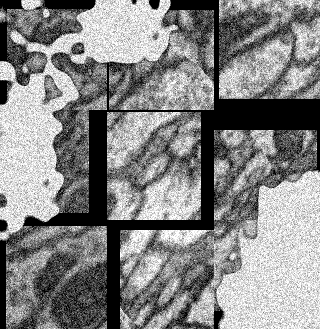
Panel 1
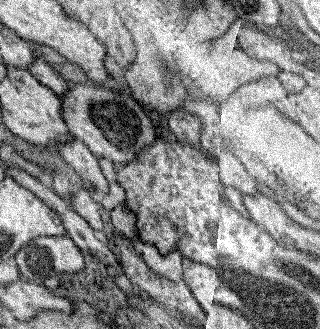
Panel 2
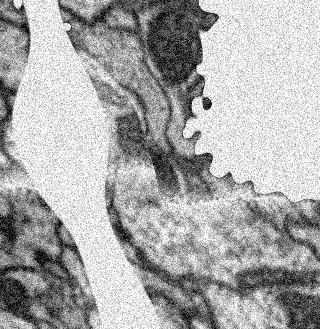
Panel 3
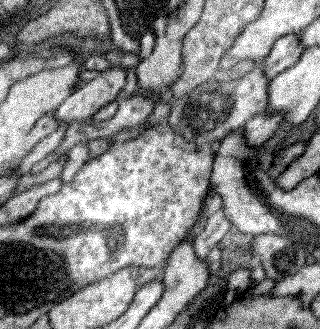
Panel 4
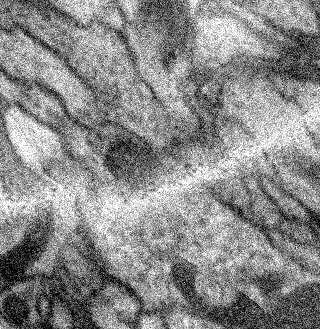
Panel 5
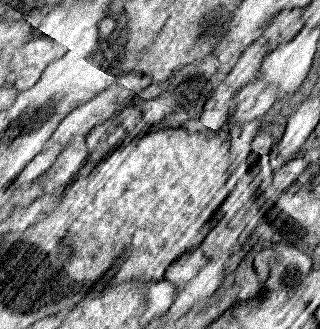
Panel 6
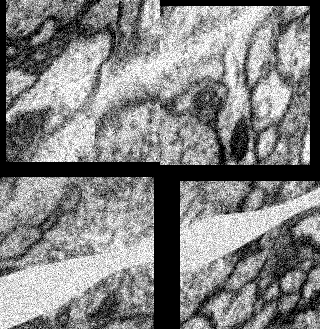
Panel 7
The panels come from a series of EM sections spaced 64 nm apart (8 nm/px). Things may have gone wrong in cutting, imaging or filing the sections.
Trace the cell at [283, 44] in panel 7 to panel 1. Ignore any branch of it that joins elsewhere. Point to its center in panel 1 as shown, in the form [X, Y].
[170, 203]

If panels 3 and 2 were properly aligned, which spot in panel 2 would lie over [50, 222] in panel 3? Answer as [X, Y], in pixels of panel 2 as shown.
[95, 194]

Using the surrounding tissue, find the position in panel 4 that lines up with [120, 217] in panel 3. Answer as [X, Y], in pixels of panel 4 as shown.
[196, 192]

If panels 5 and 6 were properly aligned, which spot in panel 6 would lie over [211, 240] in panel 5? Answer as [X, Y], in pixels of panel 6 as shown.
[123, 192]

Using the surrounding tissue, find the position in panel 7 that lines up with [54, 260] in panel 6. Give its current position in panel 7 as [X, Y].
[54, 323]

